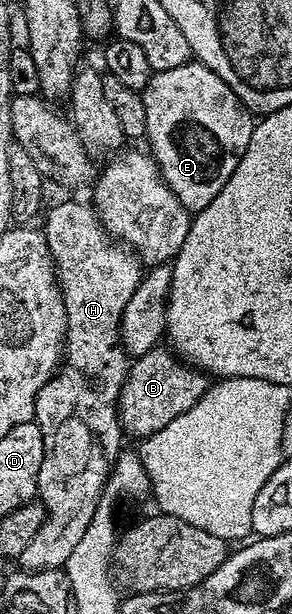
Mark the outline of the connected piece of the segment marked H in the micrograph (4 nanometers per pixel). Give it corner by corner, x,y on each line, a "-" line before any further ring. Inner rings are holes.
66,200
45,213
42,233
54,260
58,284
62,288
66,311
66,342
64,359
54,376
40,390
34,407
33,423
40,426
44,442
44,458
40,462
37,499
46,508
46,521
36,538
24,546
16,560
27,572
61,569
68,562
72,550
80,544
84,532
96,514
102,491
113,470
119,452
123,451
124,433
118,410
118,400
126,375
130,372
131,357
122,346
122,315
128,298
136,294
144,275
141,257
129,245
115,239
103,226
97,212
89,203

